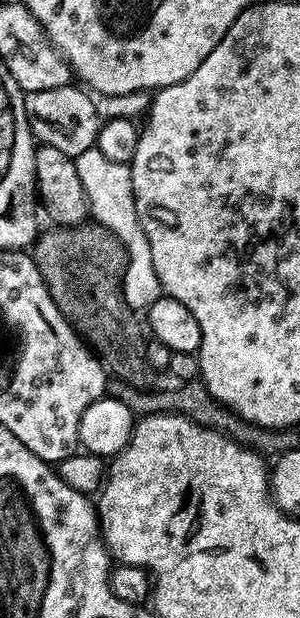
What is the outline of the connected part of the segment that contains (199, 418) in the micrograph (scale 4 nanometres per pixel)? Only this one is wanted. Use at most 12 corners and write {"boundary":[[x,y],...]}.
{"boundary":[[202,380],[155,393],[115,383],[109,393],[135,415],[174,413],[267,455],[279,431],[244,421]]}

